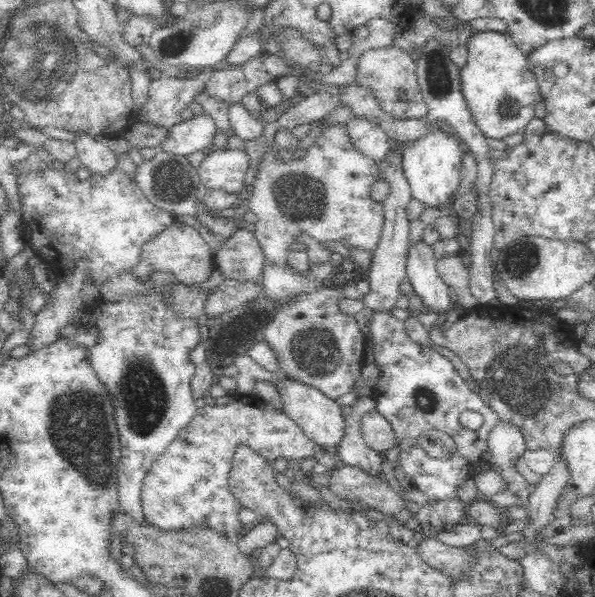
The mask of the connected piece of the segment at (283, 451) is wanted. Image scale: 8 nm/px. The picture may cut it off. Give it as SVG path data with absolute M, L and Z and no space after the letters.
M240 394L230 398L226 405L205 405L204 408L197 408L189 424L180 430L178 437L152 463L142 480L140 502L145 522L164 532L207 528L225 536L228 540L236 541L243 526L238 517L241 504L233 498L229 489L228 473L233 459L233 450L238 444L246 444L272 464L278 458L284 458L288 462L294 462L294 460L301 462L314 456L316 450L316 445L310 443L308 437L286 414L286 411L272 407L271 404L251 394Z

